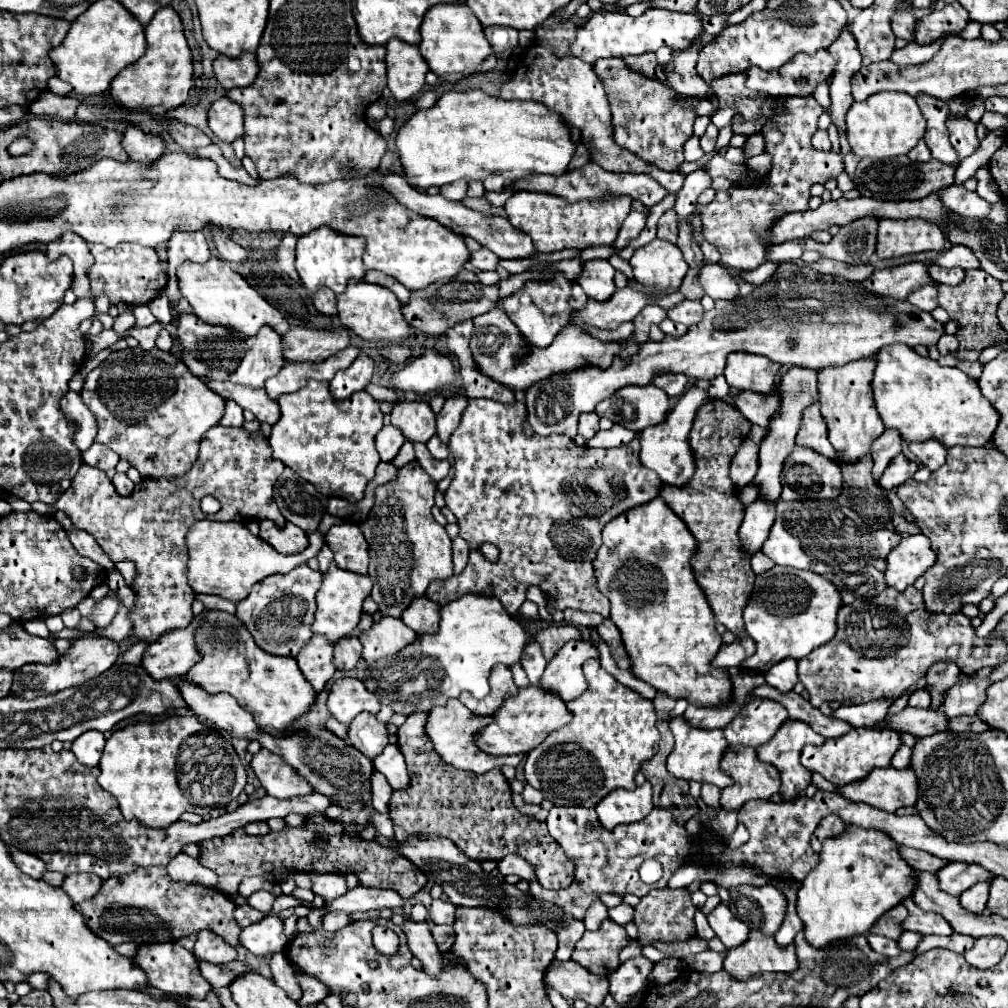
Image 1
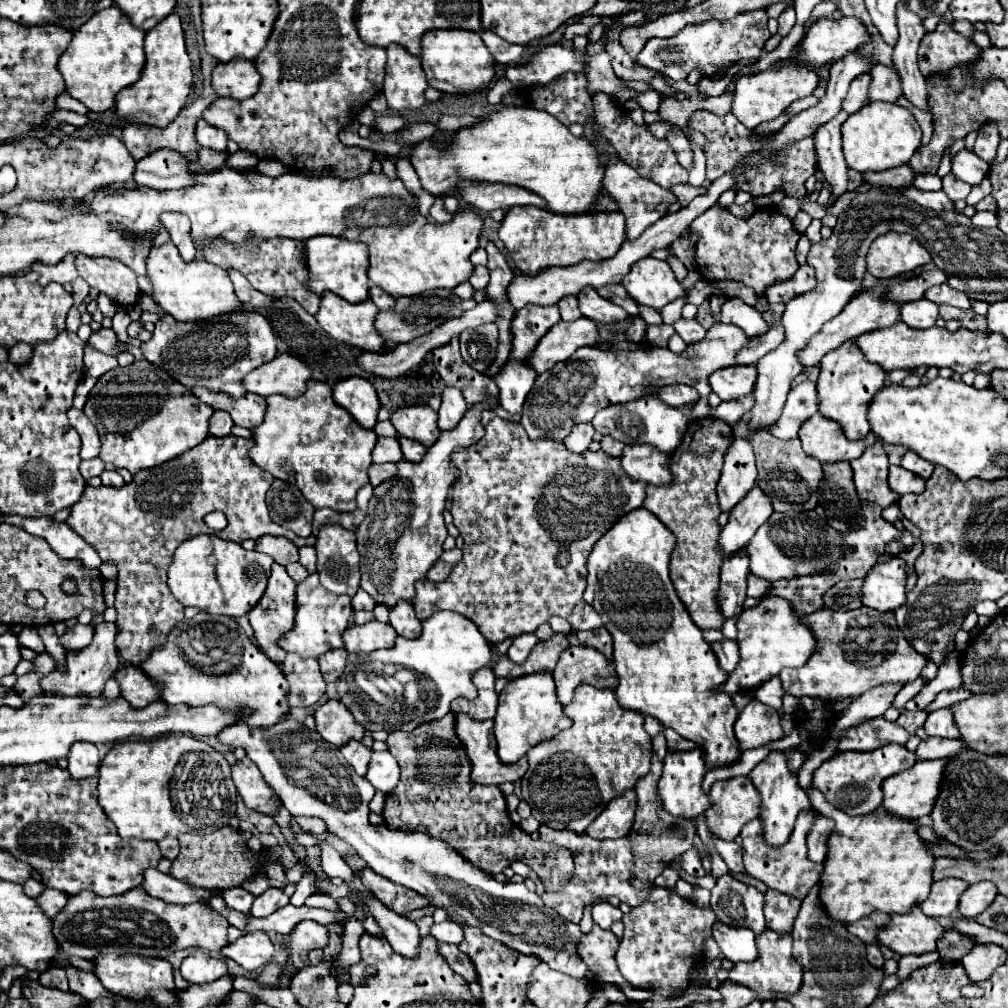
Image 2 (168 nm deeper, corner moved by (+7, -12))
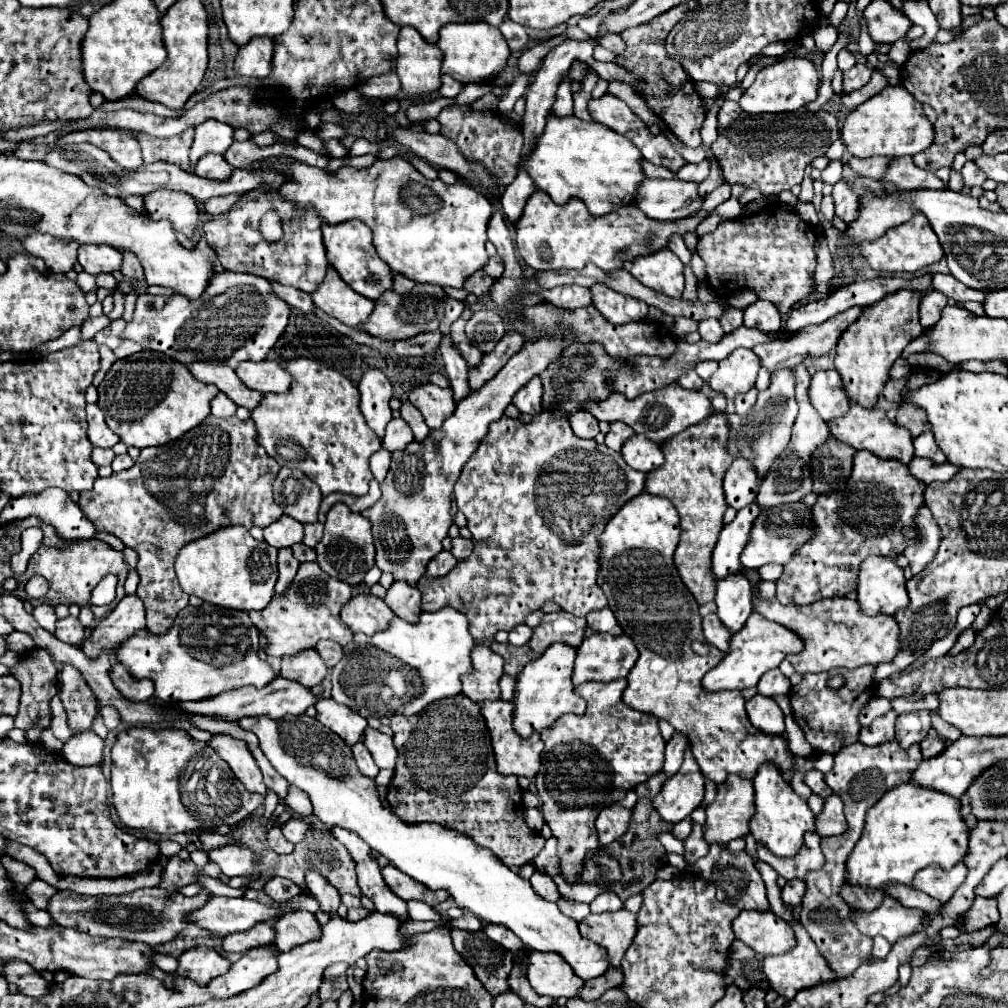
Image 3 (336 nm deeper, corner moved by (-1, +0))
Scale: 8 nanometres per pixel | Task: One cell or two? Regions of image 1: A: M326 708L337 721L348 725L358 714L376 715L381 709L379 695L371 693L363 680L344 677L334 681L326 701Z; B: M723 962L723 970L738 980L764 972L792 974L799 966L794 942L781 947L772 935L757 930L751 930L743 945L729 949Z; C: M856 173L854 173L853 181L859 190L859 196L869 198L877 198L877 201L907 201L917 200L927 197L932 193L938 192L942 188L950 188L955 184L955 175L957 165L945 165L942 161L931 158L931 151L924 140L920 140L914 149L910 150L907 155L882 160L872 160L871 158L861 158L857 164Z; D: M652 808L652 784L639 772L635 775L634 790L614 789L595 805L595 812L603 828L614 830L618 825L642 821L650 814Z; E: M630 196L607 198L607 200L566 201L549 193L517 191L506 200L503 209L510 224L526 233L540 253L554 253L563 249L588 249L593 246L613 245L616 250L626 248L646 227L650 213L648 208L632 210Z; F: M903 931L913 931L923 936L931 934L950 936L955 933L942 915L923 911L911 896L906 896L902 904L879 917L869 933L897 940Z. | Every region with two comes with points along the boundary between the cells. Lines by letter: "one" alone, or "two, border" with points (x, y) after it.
A: one
B: one
C: two, border (906, 155), (915, 161), (925, 161), (930, 157)
D: one
E: two, border (631, 209), (621, 222), (613, 244)
F: two, border (902, 904), (906, 909), (906, 916), (901, 922), (903, 930)

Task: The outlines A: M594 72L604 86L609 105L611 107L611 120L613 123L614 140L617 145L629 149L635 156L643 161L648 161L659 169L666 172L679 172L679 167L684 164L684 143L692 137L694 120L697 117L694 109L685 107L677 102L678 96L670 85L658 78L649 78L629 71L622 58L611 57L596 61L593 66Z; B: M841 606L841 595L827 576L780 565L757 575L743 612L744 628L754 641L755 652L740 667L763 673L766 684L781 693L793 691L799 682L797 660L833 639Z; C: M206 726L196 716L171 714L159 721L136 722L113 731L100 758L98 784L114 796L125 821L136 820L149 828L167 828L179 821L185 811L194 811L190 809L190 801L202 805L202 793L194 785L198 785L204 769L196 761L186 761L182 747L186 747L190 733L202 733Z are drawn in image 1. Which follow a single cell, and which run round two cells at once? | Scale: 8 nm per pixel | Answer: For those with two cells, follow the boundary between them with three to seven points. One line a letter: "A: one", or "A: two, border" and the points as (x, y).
A: one
B: two, border (796, 660), (790, 657), (779, 660), (765, 674)
C: one

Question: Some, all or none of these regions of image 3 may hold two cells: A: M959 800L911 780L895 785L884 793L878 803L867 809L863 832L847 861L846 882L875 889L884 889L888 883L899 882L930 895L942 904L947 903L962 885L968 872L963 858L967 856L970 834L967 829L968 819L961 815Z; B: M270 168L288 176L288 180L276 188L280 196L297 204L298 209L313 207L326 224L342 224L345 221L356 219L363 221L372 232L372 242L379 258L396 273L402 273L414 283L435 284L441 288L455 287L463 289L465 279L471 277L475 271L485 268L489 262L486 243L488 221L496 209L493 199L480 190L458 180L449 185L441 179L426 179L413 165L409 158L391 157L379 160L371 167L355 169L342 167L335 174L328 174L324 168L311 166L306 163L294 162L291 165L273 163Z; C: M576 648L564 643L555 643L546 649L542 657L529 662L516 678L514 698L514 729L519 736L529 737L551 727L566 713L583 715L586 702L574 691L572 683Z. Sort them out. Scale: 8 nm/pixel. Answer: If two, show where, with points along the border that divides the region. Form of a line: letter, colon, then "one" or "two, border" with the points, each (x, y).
A: two, border (962, 862), (948, 869), (937, 864), (923, 867), (910, 884)
B: one
C: one

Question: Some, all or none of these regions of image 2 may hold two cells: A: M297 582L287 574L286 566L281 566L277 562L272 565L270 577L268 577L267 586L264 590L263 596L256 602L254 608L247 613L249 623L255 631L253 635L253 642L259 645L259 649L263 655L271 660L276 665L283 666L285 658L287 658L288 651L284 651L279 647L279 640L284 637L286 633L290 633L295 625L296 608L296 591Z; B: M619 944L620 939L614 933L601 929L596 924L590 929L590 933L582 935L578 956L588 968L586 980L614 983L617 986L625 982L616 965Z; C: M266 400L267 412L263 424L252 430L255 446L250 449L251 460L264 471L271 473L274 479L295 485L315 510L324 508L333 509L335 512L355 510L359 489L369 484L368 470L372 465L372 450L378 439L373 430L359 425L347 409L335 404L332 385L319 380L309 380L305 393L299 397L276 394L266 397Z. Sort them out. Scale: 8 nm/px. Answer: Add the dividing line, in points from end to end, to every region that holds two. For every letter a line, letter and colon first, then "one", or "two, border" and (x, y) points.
A: one
B: one
C: one

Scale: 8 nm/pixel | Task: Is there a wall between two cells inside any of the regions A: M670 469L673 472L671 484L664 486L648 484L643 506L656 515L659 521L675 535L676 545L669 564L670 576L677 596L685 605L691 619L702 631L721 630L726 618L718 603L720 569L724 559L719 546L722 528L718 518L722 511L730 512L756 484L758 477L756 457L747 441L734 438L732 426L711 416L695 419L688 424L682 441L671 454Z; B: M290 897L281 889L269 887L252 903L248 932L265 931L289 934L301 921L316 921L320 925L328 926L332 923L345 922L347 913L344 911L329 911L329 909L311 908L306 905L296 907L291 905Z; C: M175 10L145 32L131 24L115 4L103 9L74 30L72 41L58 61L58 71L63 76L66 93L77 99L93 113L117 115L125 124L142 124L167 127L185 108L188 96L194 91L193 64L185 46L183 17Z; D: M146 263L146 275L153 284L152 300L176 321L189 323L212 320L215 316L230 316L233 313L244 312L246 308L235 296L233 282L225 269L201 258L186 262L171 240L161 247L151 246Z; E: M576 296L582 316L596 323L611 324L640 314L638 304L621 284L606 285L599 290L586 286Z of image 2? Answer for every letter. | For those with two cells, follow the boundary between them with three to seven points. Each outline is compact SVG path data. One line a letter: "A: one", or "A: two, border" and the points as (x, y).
A: two, border (734, 438), (726, 450), (715, 487), (721, 511)
B: two, border (289, 904), (287, 903), (276, 908), (264, 917), (249, 916)
C: two, border (146, 32), (143, 38), (144, 64), (134, 82), (114, 97), (111, 111)
D: one
E: two, border (598, 290), (603, 297), (618, 304), (629, 315)

